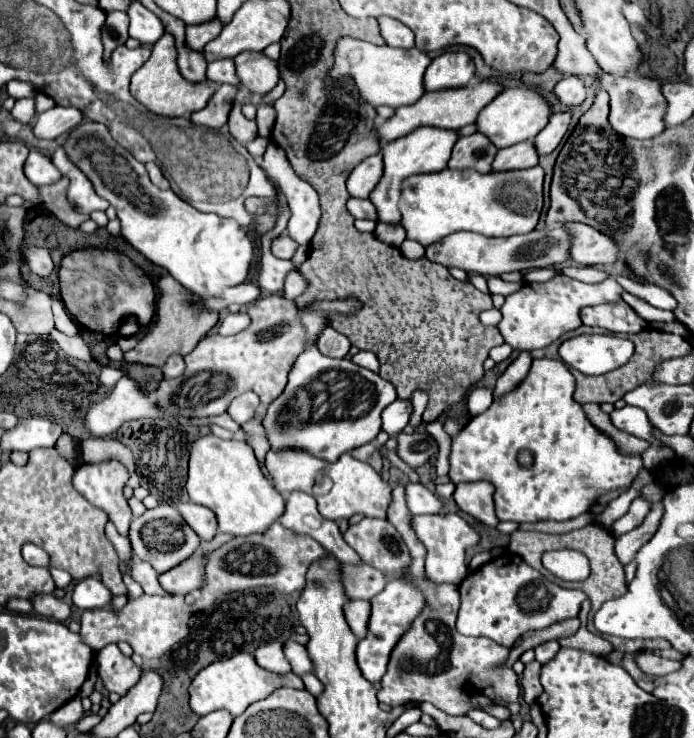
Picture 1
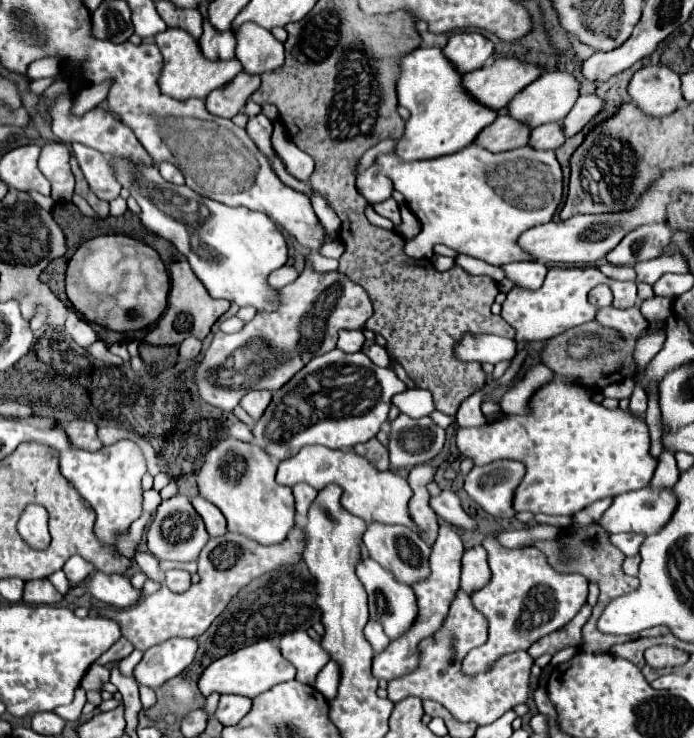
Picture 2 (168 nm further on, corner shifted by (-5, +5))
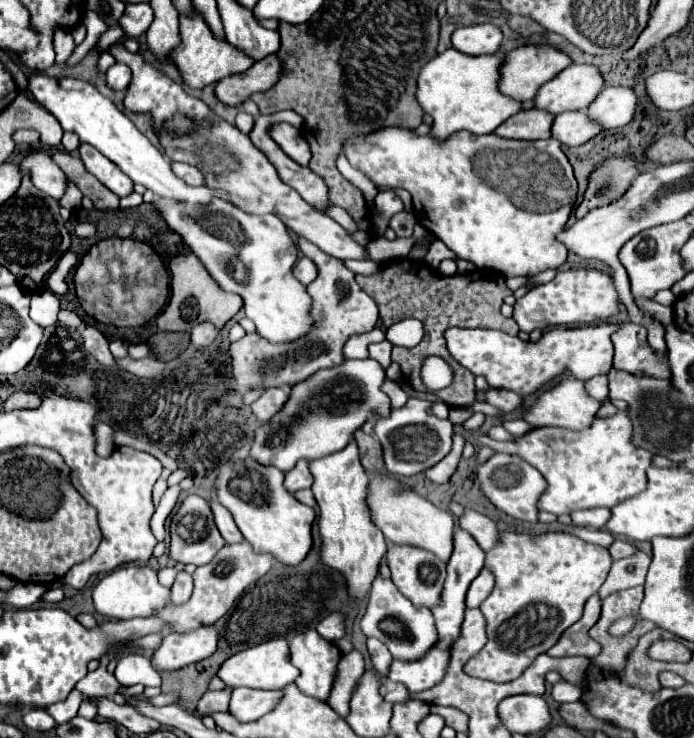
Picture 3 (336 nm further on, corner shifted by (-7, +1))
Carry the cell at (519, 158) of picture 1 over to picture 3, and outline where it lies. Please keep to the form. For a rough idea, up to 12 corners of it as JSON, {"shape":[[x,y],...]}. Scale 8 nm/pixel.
{"shape":[[585,111],[555,117],[551,137],[579,147],[595,137],[599,127]]}

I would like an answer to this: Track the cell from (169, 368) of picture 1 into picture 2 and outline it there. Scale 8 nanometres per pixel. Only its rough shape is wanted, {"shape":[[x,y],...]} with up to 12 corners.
{"shape":[[187,337],[179,345],[181,359],[195,359],[201,351],[201,341]]}

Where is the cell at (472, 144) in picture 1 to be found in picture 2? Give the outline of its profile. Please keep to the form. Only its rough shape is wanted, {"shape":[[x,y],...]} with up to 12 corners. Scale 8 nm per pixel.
{"shape":[[499,115],[475,143],[497,153],[529,143],[529,125]]}

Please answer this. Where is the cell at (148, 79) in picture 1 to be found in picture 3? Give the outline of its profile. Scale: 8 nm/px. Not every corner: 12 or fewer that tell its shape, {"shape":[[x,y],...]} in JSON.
{"shape":[[179,17],[169,57],[183,83],[203,89],[255,63],[217,41],[205,21]]}

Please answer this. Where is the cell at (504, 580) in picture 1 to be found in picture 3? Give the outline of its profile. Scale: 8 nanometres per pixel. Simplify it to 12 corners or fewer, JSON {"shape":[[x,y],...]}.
{"shape":[[503,531],[487,553],[487,645],[495,683],[581,619],[613,559],[567,533]]}

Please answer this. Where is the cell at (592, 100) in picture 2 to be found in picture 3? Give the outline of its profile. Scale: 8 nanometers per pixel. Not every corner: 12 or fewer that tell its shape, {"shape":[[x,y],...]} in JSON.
{"shape":[[607,87],[585,109],[601,129],[633,119],[629,87]]}

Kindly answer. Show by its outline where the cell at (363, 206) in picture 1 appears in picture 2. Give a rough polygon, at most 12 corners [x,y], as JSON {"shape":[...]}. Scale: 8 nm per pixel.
{"shape":[[395,199],[375,205],[375,211],[395,223],[401,223],[399,205]]}

